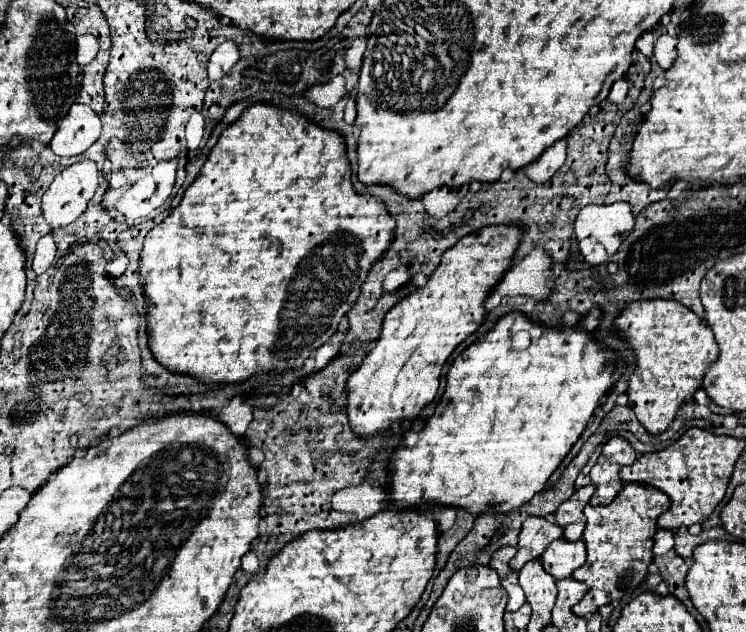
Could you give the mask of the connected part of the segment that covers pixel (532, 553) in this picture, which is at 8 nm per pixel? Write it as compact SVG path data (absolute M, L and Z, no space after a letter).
M527 517L523 521L521 533L519 533L519 545L517 545L517 555L511 559L509 567L513 571L519 571L527 561L539 559L545 547L563 537L561 527L549 519L549 517Z

